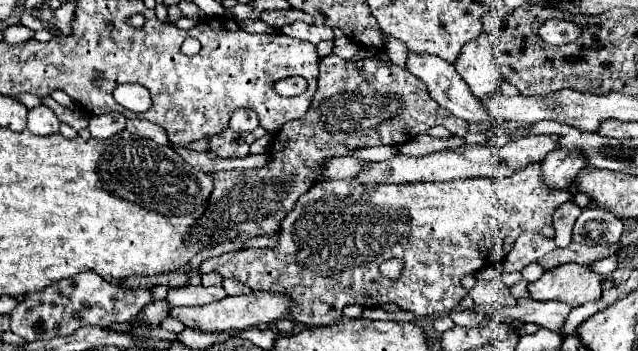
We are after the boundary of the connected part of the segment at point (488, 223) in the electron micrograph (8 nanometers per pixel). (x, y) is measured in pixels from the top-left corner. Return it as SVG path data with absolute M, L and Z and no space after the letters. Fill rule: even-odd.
M529 164L527 168L515 172L509 178L467 178L467 180L451 180L451 182L409 182L409 184L361 184L355 178L347 178L347 180L321 180L317 184L311 186L311 190L301 196L301 200L297 200L295 210L291 210L285 220L281 222L281 232L279 232L279 244L269 250L239 250L239 252L231 252L231 254L221 254L217 258L209 258L201 264L201 274L207 272L219 272L223 278L235 278L247 286L251 286L251 290L265 290L265 292L279 292L279 294L289 294L293 296L293 320L303 322L307 326L327 326L333 322L339 322L343 318L343 308L349 304L359 304L365 308L379 308L387 302L395 302L401 310L409 310L417 316L431 316L431 314L443 314L443 312L451 312L453 308L459 306L459 300L463 300L467 296L467 290L461 286L461 278L467 274L475 274L485 266L497 266L499 262L505 260L505 256L509 254L509 250L513 248L515 240L519 238L521 232L531 230L531 232L539 232L543 226L551 226L551 218L557 206L561 206L563 202L571 200L575 194L575 184L571 184L571 188L563 188L563 190L555 190L551 186L547 186L543 182L541 176L541 164ZM389 258L401 258L405 262L403 268L403 276L395 282L383 278L379 274L379 266L381 262L389 260Z

